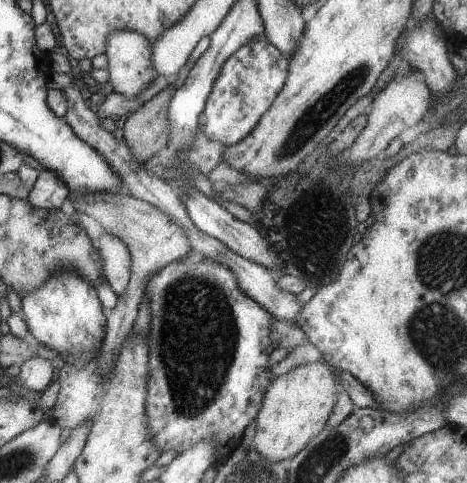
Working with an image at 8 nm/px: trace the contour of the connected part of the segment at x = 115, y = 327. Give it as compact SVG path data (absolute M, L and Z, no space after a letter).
M123 192L112 196L111 194L89 194L82 196L77 194L70 198L75 211L86 213L105 229L121 239L131 255L131 278L124 291L119 297L118 303L107 314L107 332L97 357L99 375L104 376L110 372L118 361L119 353L125 346L125 341L132 333L134 321L138 315L138 307L145 295L147 281L160 269L176 260L182 260L192 252L190 238L186 235L183 227L175 222L166 212L158 209L147 201L132 197Z

